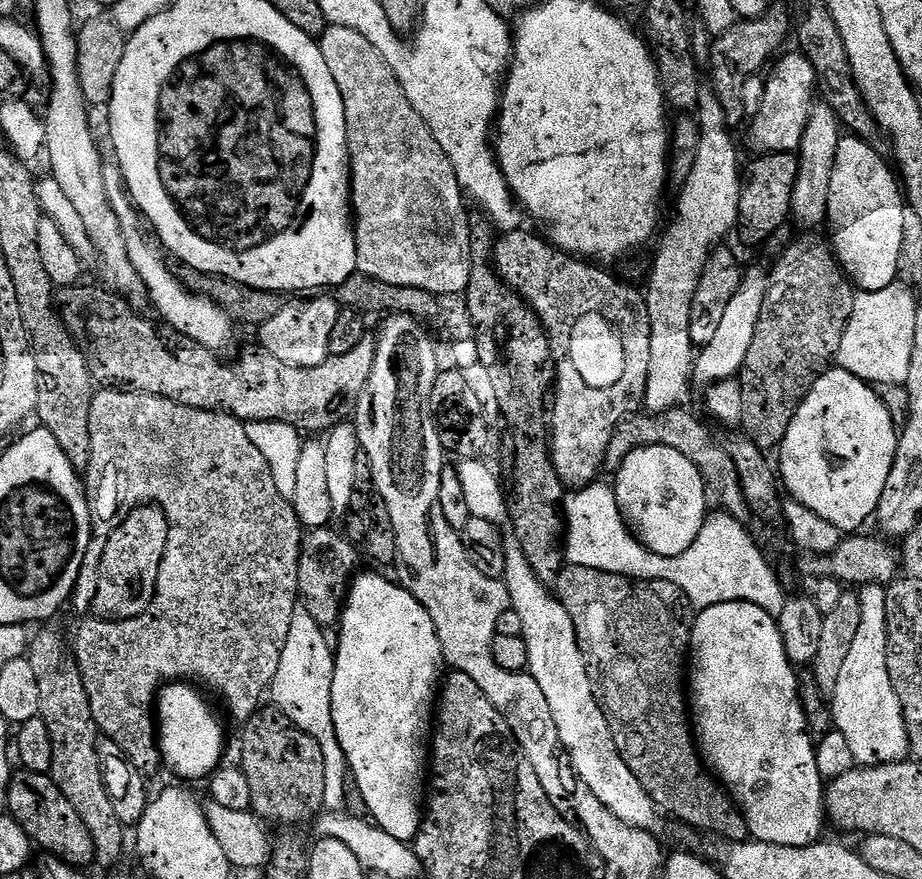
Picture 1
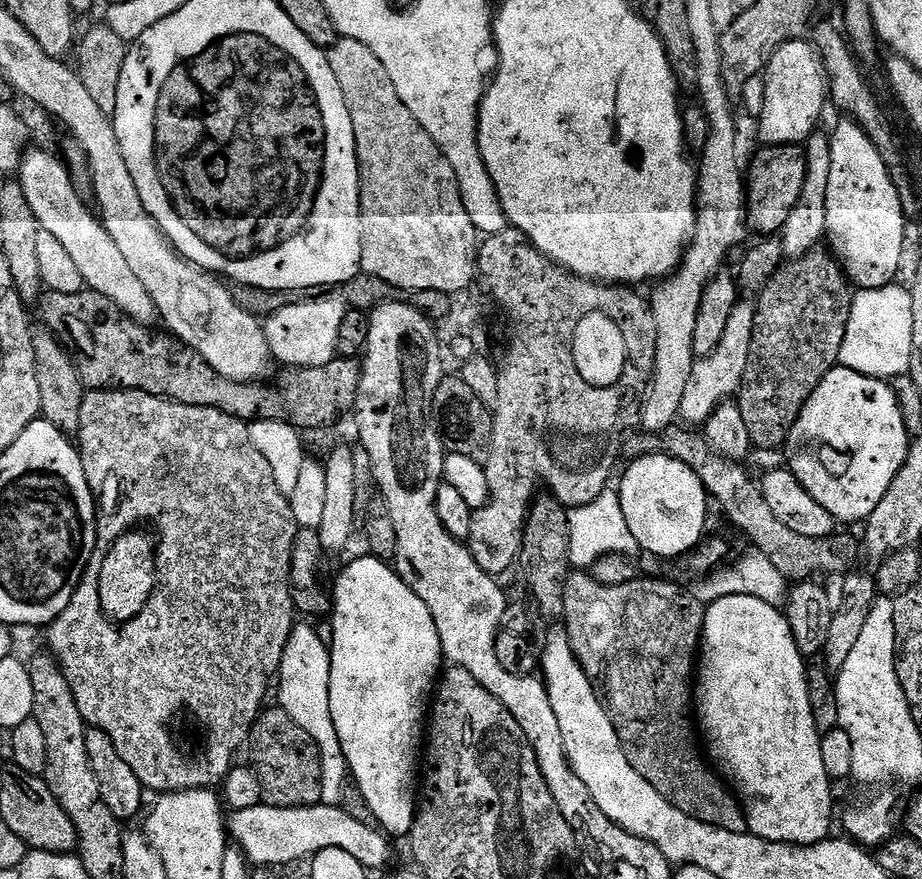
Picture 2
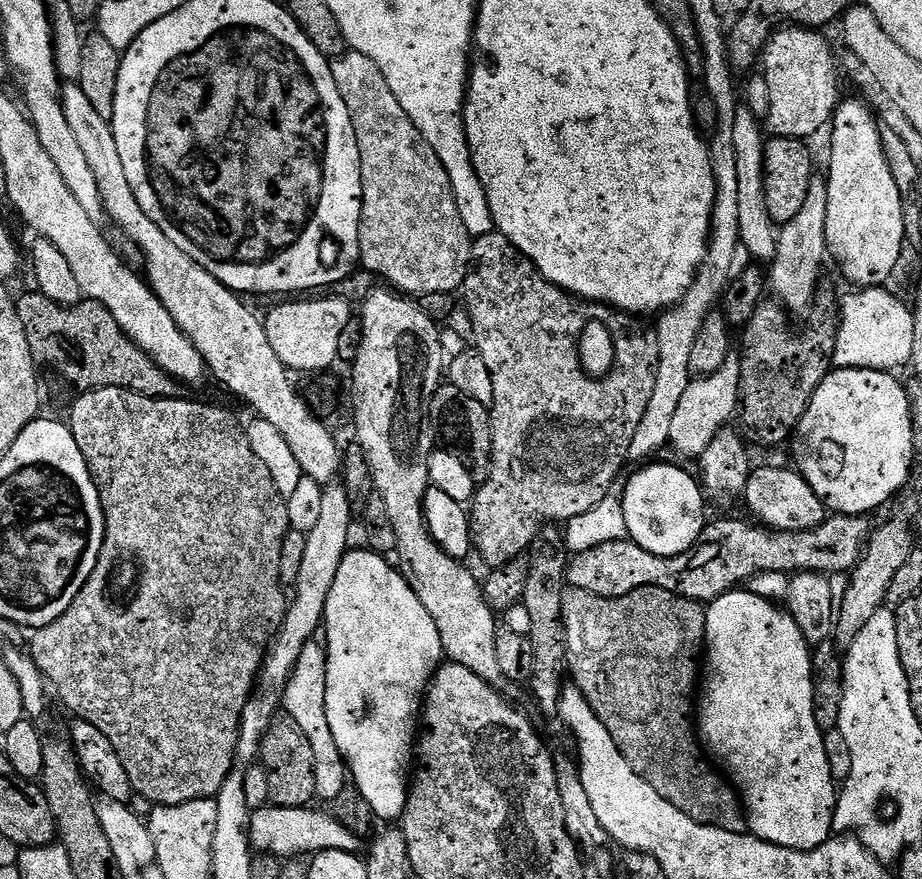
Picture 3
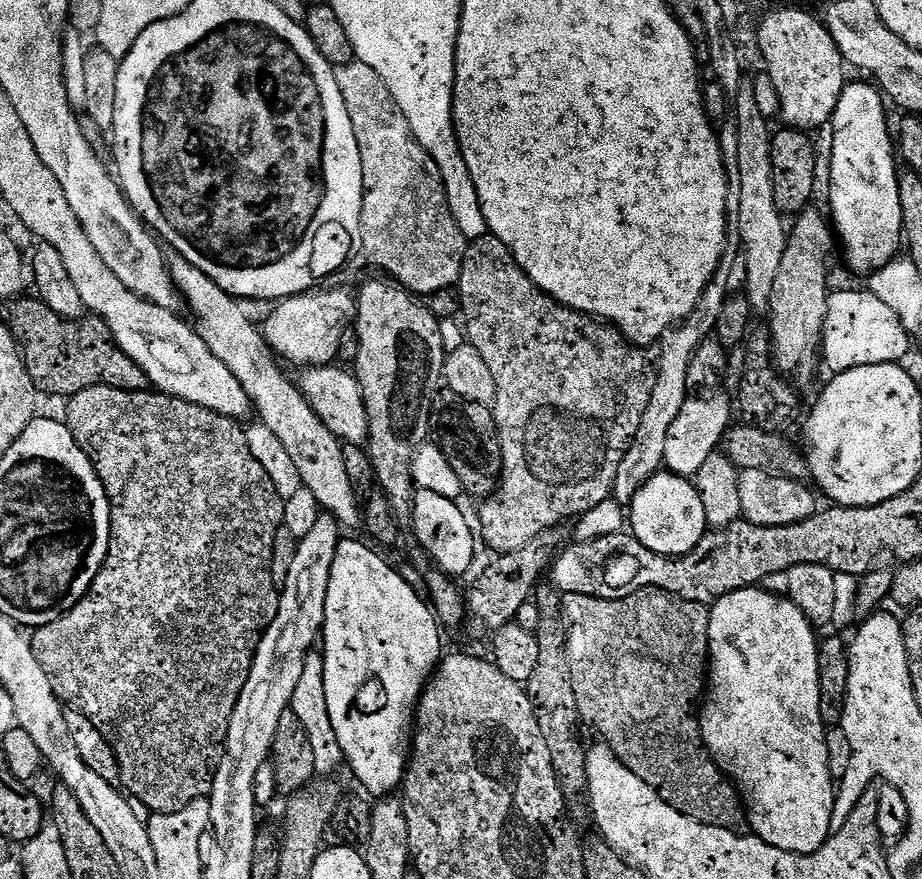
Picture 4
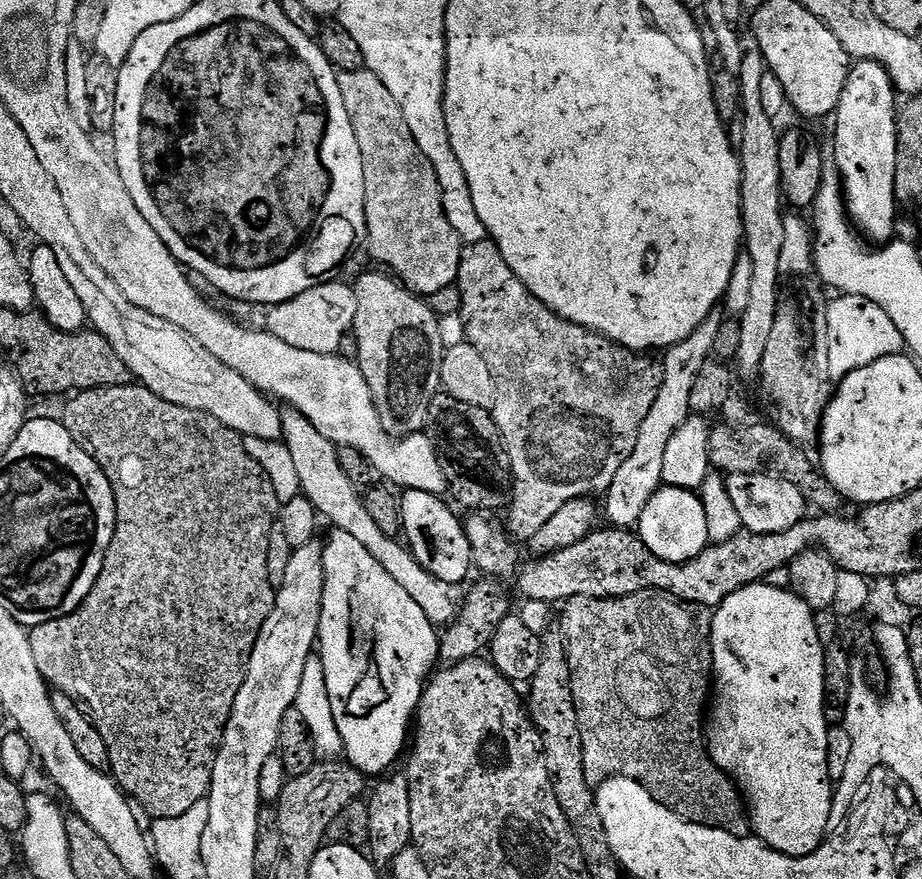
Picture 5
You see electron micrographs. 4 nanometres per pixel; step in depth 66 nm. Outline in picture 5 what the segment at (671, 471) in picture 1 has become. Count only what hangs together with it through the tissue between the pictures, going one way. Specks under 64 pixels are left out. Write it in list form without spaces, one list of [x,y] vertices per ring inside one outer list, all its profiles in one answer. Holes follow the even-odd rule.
[[[661,486],[650,502],[646,502],[646,510],[642,510],[638,535],[655,556],[671,564],[684,564],[698,558],[698,554],[702,554],[702,550],[709,545],[706,510],[702,510],[699,495],[687,488]]]

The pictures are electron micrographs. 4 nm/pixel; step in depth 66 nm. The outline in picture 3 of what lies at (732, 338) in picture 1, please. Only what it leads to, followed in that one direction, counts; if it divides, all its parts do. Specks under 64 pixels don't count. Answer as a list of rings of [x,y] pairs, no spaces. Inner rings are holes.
[[[736,354],[725,356],[714,374],[688,381],[686,394],[678,401],[678,410],[670,421],[668,444],[676,447],[684,456],[699,458],[714,440],[714,434],[737,415],[740,403],[740,357]]]

